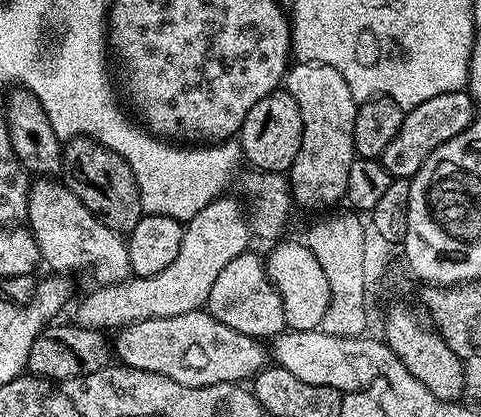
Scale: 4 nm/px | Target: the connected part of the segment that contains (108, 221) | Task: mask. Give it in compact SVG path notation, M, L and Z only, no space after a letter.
M75 137L65 144L64 147L64 175L68 180L68 186L76 197L88 208L91 213L108 229L119 233L129 233L136 229L136 225L141 221L144 214L140 193L136 185L136 177L132 169L114 151L106 147L101 147L92 139L85 137Z

